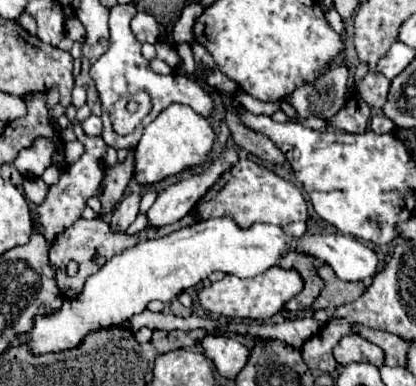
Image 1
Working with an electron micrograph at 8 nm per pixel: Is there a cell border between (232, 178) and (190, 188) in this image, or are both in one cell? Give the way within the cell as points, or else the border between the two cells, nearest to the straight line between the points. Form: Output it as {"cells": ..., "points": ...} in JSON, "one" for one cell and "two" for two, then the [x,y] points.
{"cells":"two","points":[[194,210],[197,203],[205,196],[205,193],[211,189],[227,169],[237,164],[238,159]]}

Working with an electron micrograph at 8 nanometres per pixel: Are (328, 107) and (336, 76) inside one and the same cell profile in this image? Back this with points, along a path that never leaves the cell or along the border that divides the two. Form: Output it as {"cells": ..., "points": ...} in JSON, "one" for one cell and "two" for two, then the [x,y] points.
{"cells":"one","points":[[332,96]]}

